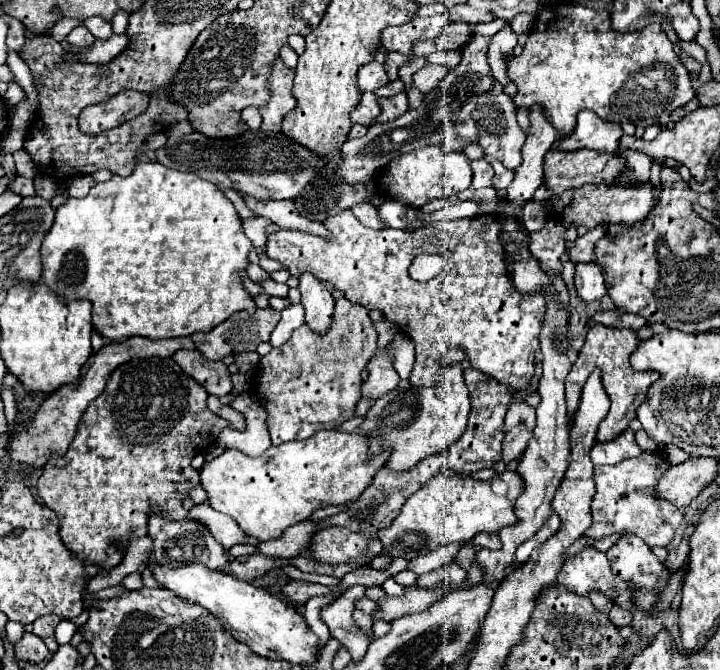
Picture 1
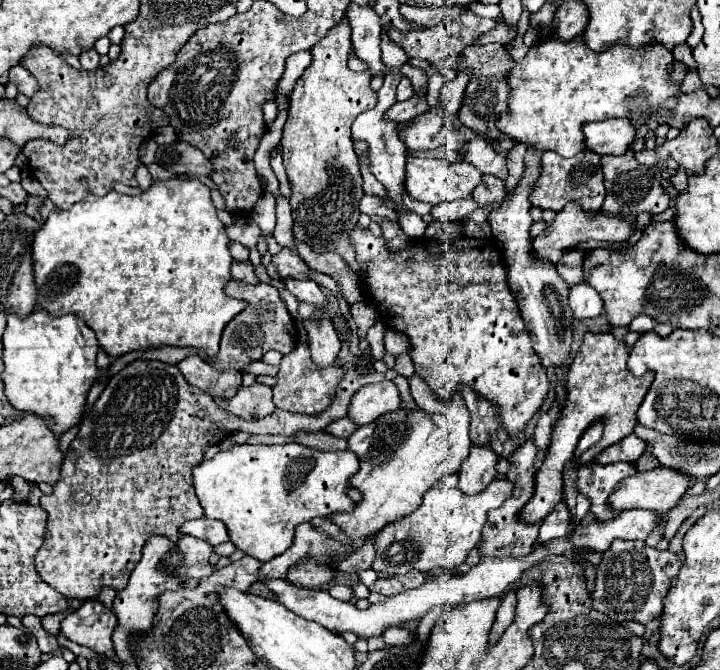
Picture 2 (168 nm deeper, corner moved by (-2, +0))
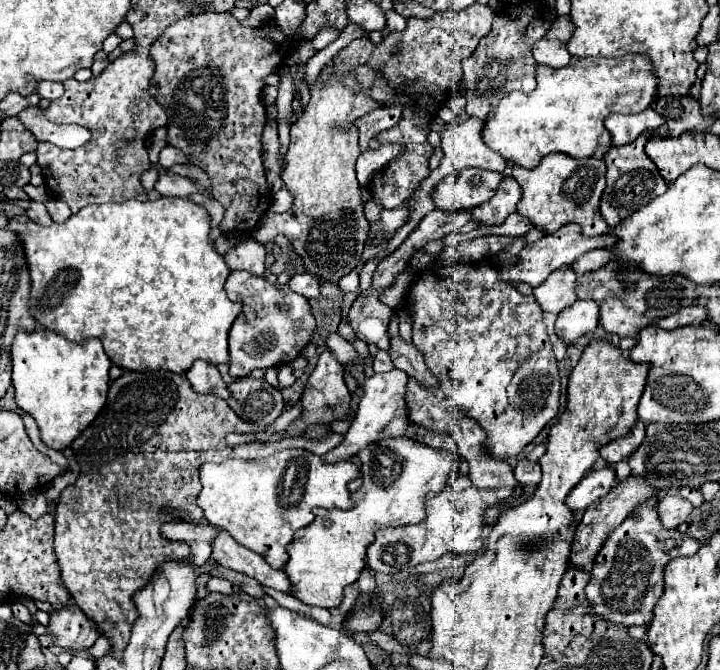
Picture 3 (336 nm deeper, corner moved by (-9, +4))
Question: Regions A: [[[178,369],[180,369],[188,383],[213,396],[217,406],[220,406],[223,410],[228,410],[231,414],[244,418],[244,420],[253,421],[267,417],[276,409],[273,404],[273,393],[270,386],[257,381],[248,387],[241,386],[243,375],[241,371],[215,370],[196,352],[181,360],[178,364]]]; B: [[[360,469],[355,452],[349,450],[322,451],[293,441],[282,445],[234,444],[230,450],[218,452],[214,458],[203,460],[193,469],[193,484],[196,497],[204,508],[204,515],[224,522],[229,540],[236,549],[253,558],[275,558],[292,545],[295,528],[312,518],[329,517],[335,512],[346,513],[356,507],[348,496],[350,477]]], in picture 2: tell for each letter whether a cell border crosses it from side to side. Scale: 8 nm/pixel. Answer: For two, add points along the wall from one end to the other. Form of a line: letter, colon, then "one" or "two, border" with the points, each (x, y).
A: two, border (241, 386), (231, 397), (217, 395), (213, 397)
B: one

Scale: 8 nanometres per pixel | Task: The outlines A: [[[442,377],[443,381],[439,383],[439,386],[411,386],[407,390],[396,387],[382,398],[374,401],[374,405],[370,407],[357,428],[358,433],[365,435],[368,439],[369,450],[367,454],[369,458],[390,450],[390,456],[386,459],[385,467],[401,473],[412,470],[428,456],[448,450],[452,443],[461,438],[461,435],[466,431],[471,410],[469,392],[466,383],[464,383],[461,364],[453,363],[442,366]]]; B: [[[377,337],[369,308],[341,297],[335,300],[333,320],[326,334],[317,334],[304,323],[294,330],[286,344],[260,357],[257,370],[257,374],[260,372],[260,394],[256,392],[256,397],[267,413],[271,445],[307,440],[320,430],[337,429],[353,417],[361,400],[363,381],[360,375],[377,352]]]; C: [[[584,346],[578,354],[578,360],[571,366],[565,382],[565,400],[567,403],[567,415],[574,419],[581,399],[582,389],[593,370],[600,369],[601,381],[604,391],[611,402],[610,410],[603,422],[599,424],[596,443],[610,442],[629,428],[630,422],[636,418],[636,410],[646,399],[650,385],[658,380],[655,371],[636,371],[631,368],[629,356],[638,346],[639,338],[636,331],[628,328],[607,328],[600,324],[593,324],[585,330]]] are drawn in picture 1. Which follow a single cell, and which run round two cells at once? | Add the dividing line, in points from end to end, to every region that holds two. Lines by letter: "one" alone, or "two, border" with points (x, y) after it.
A: one
B: one
C: one

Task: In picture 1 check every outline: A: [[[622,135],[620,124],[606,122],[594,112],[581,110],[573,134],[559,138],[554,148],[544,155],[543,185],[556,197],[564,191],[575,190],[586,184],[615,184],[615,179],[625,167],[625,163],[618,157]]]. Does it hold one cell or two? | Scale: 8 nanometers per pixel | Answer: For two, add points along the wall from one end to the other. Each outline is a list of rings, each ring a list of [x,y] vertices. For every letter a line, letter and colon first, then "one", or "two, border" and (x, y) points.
A: two, border (554, 148), (564, 150), (589, 148), (601, 152), (617, 153)

